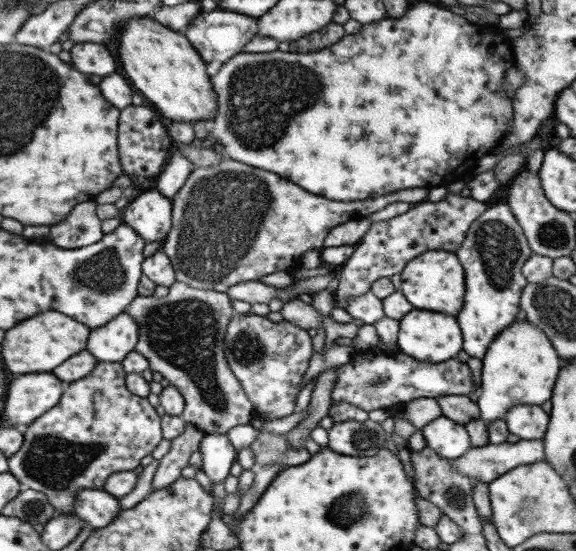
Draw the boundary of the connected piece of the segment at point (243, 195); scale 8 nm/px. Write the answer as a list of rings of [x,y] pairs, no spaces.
[[[224,156],[224,160],[217,166],[194,167],[183,186],[175,193],[171,200],[171,226],[161,243],[160,251],[170,260],[175,271],[175,281],[191,288],[225,293],[230,286],[240,282],[259,281],[277,270],[287,272],[290,268],[299,269],[301,255],[315,244],[319,250],[329,228],[351,220],[351,212],[367,216],[391,202],[407,202],[411,205],[420,203],[426,200],[427,192],[427,189],[405,189],[367,202],[331,202],[327,198],[303,192],[299,186],[279,178],[277,174]]]

